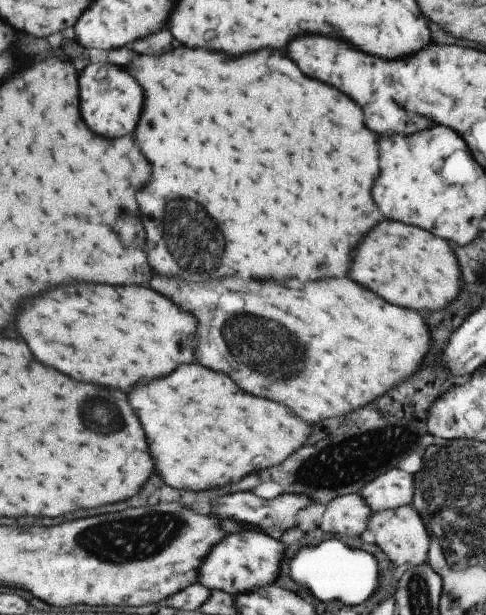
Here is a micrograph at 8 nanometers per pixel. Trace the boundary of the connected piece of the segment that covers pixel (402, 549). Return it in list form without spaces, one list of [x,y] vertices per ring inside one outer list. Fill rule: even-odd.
[[[413,505],[374,512],[366,530],[373,534],[373,542],[385,552],[395,565],[427,563],[431,539],[424,520]]]

